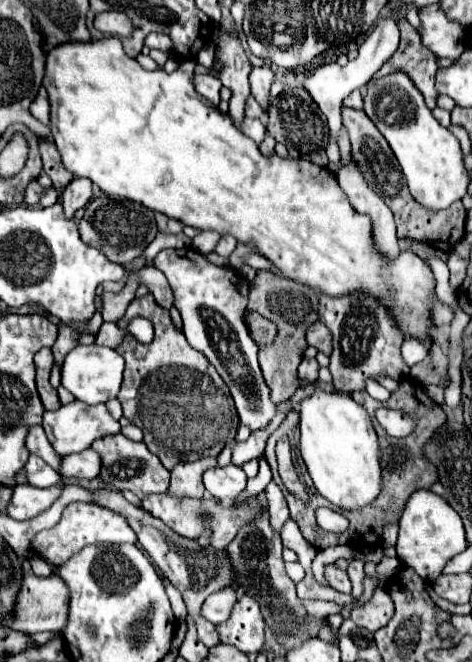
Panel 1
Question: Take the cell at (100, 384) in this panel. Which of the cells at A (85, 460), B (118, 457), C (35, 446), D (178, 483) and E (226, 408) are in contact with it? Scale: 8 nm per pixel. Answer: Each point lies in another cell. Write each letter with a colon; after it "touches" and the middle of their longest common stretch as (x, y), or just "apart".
A: apart
B: apart
C: apart
D: apart
E: touches (123, 370)

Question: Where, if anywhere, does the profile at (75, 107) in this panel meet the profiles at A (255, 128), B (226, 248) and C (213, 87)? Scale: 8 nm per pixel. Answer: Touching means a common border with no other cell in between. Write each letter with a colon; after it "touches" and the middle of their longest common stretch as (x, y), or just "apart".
A: touches (248, 136)
B: touches (230, 235)
C: touches (200, 94)

